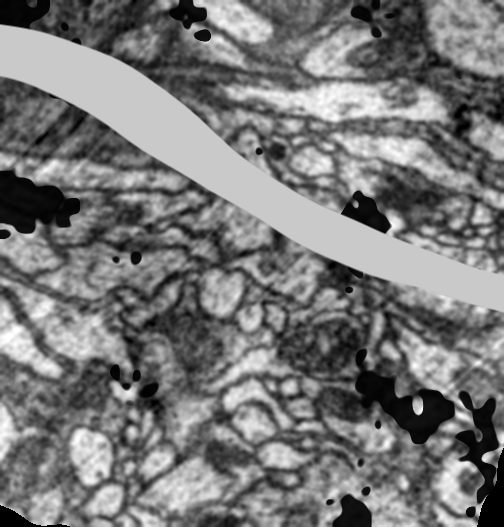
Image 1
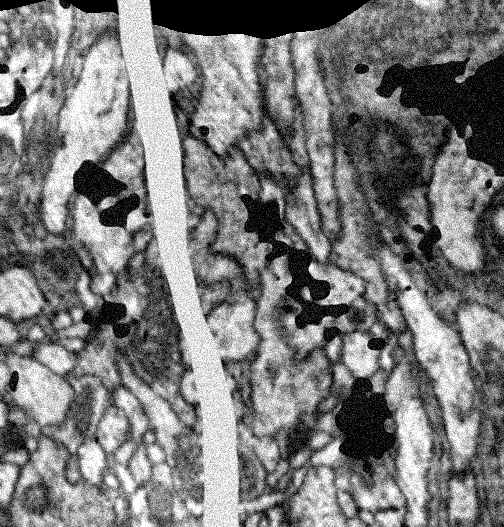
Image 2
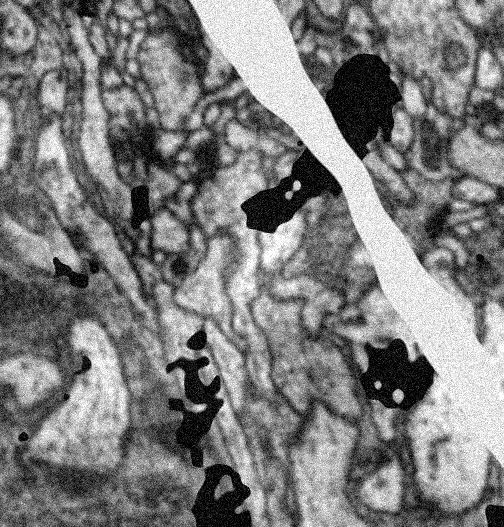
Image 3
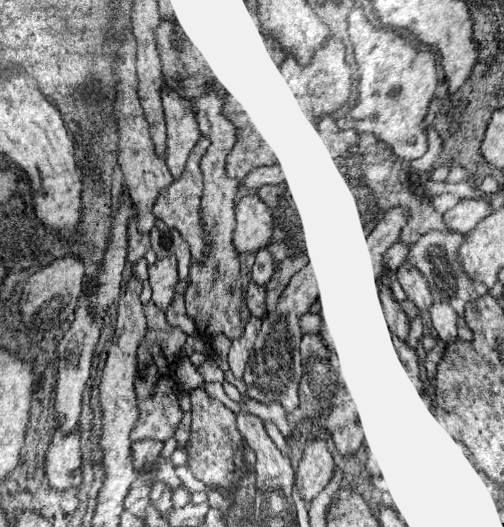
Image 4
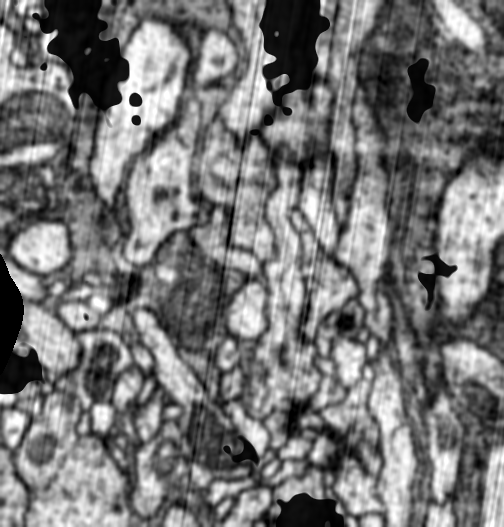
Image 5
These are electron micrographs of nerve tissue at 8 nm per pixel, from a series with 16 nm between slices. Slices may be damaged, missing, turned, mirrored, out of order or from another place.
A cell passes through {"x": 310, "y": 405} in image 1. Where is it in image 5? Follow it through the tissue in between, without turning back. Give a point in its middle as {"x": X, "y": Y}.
{"x": 147, "y": 425}

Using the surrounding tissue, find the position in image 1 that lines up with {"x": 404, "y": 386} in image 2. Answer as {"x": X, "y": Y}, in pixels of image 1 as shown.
{"x": 358, "y": 142}

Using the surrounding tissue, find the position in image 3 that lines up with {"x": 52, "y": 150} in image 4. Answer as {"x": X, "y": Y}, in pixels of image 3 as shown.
{"x": 105, "y": 391}

